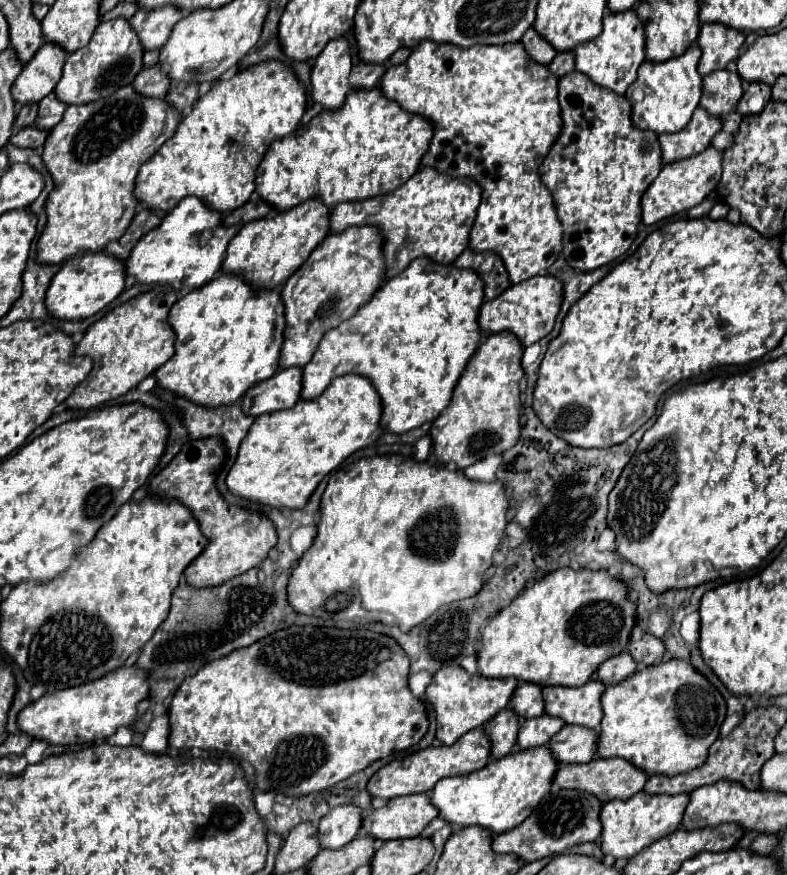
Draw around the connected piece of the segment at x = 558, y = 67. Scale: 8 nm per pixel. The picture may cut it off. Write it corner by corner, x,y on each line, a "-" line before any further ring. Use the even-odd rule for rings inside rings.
563,51
557,53
557,57
549,63
549,71
555,73
557,77
563,77
575,69
575,53
573,51

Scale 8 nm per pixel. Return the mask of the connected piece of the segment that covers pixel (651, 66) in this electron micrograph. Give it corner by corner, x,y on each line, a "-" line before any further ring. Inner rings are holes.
691,45
683,55
673,57
669,61
641,63
635,85
645,91
645,99
641,103
633,103
633,123
639,129
651,129
655,133
675,133
691,121
691,115
697,109
703,91
703,79
697,71
699,59
701,59
699,45

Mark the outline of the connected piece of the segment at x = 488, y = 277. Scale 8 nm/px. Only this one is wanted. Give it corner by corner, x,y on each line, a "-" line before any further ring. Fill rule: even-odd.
497,257
493,269
489,273
485,273
485,301
495,299
497,295
501,295
507,287
511,285
507,269
503,265
503,261

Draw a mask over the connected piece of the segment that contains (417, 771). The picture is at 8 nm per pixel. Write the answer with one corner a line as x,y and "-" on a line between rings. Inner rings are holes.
473,729
465,733
459,741
453,745
433,745
421,751
415,751
409,757
395,759
393,763
381,767
369,781
369,793
373,797
393,799
399,795
411,795
411,793
427,793
435,787
435,783
443,777
453,775
465,775
471,771
477,771
489,763
491,757
491,739
483,729

